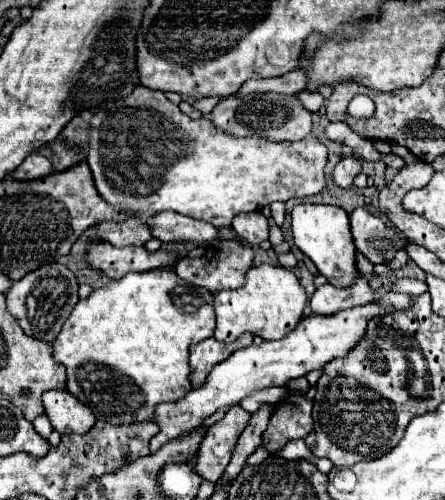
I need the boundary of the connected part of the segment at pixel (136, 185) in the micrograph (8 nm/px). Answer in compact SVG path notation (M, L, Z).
M145 86L135 88L131 96L115 102L109 110L103 110L91 120L91 150L87 164L93 172L95 188L107 204L119 204L125 212L135 216L125 222L99 222L95 224L95 236L113 246L143 246L153 238L147 220L163 210L175 210L179 214L205 220L215 228L231 226L231 220L241 212L263 210L275 200L289 200L295 196L317 194L325 188L325 164L327 148L315 138L307 136L297 142L267 142L259 136L235 138L213 128L209 118L191 120L179 110L177 104L167 100L159 90Z

